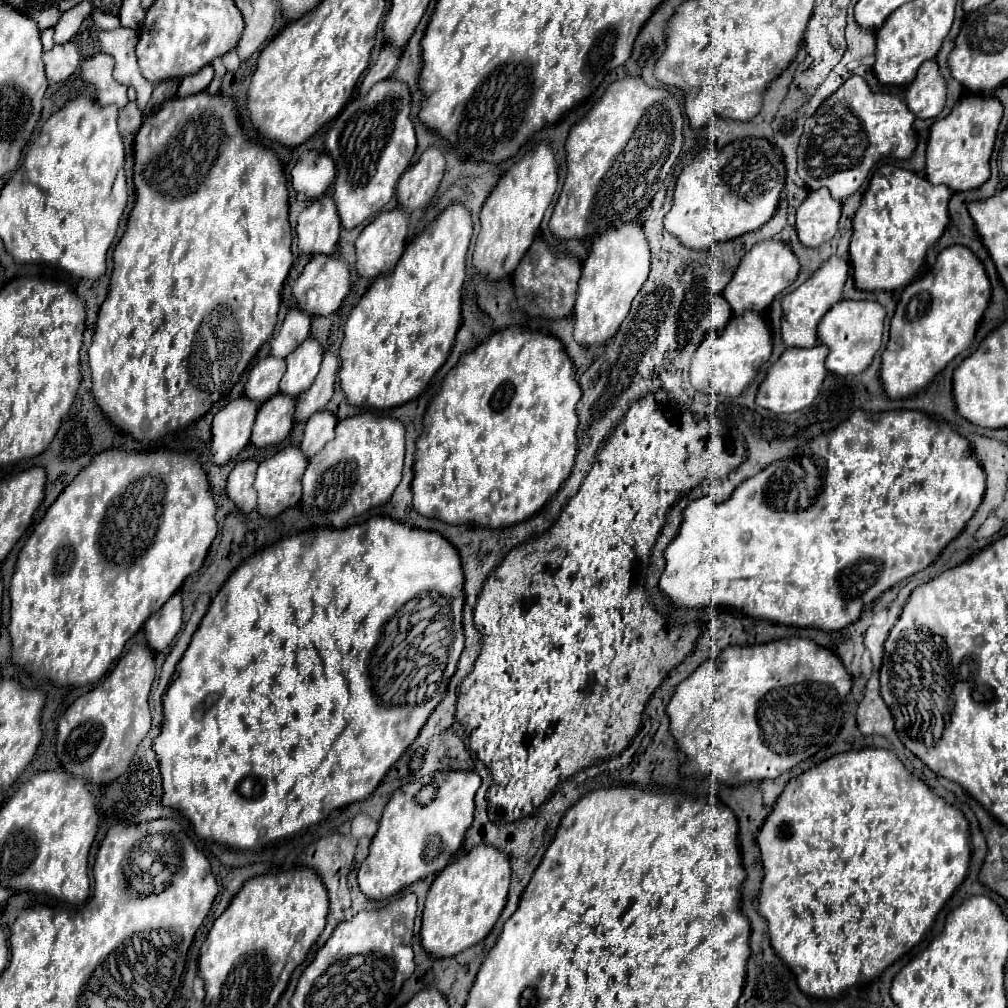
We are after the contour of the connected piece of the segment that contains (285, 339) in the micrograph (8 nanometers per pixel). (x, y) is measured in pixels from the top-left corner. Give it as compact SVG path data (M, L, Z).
M291 309L279 333L271 337L271 355L287 357L293 349L297 349L297 345L301 345L309 337L309 327L311 327L311 317L299 309Z

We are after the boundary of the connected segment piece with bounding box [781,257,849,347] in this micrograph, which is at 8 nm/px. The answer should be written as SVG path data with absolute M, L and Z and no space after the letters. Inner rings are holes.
M839 257L827 259L803 285L783 297L783 317L781 317L781 337L787 347L813 347L817 345L817 325L821 317L841 301L843 285L849 275L849 263Z

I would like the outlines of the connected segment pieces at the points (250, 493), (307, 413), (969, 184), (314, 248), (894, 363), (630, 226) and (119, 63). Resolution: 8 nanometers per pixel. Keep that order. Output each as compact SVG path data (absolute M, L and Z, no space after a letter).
M247 459L237 463L227 479L227 495L243 515L251 513L257 505L257 493L253 489L255 471L257 471L257 461Z
M327 351L323 355L321 371L317 373L313 385L309 387L309 391L301 393L295 401L295 421L307 421L313 413L325 409L325 405L329 403L329 399L333 395L337 371L339 371L337 357Z
M963 95L953 111L937 119L929 131L927 143L927 181L947 185L951 191L971 191L989 179L989 157L995 145L997 127L1003 117L999 99L991 95Z
M331 195L315 199L305 207L297 221L299 249L307 255L333 255L341 223Z
M963 245L943 249L933 269L903 289L893 313L889 341L881 361L885 395L889 399L907 399L925 389L955 355L971 345L989 297L991 283L973 251Z
M637 221L625 223L615 231L609 229L593 241L591 253L583 263L583 273L579 279L577 301L573 311L573 337L579 345L597 347L617 333L619 325L631 309L633 297L639 293L649 275L649 259L649 243Z
M123 25L111 31L99 31L101 51L115 57L115 79L123 81L123 85L131 85L137 89L137 103L139 109L143 109L151 97L153 83L149 83L139 71L135 57L137 39L139 39L137 29L129 29Z

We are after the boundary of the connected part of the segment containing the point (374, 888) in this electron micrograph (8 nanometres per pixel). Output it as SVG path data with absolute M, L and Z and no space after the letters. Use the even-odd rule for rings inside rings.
M441 771L399 787L385 805L369 855L359 867L361 893L367 899L383 901L403 887L445 869L473 823L473 799L479 785L481 777L473 771Z

